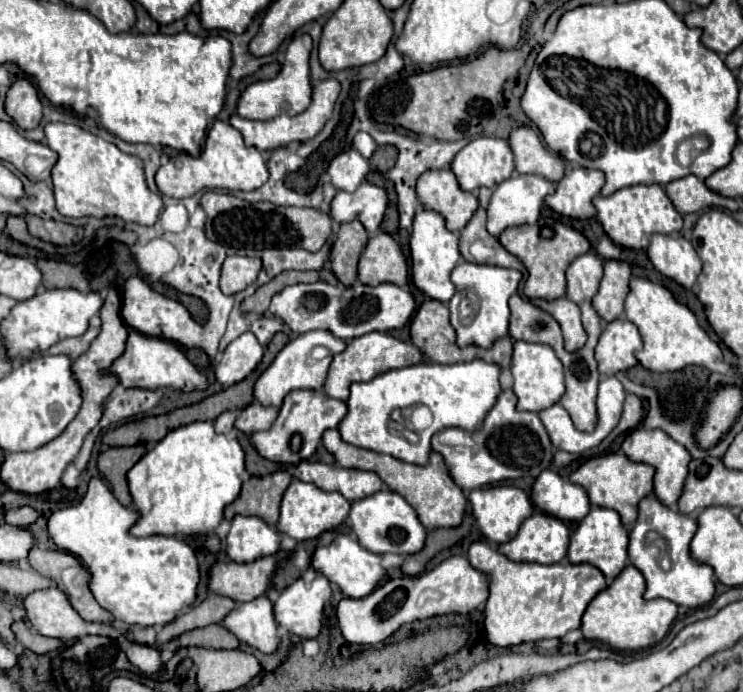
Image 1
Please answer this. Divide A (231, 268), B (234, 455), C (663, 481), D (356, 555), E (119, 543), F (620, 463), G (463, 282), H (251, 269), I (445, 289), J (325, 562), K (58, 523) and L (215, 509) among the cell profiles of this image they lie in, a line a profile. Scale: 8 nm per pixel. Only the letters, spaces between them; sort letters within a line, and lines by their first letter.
A H
B L
C
D J
E K
F
G
I

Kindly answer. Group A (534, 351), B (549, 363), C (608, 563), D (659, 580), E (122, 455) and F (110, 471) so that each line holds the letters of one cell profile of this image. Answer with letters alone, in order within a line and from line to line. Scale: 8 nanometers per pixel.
A B
C
D
E F

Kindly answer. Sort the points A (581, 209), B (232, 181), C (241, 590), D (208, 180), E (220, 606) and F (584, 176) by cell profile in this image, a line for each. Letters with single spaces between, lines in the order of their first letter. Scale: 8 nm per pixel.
A F
B D
C
E

